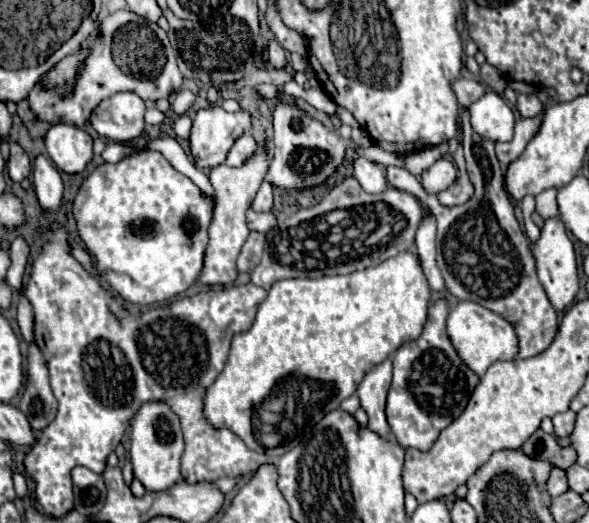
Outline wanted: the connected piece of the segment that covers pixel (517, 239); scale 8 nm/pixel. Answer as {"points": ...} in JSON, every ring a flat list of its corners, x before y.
{"points":[[470,123,462,125,462,143,468,175,476,187,474,197,458,207,442,207,434,195,422,191,420,181,402,167,388,167,387,181,396,189,414,193,436,217,436,261,448,291,458,299,476,301,514,323,520,339,520,359,546,351,558,333,558,315,550,305,538,277,530,239,520,229,514,207,504,191,504,173,494,153,494,141,480,137]]}

